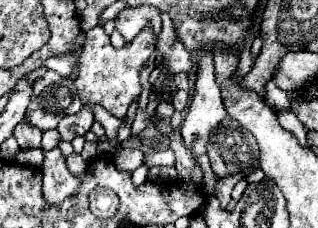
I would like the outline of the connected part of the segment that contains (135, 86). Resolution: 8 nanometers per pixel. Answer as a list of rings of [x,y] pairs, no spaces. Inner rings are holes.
[[[100,27],[90,29],[86,33],[84,51],[82,51],[82,59],[80,59],[80,73],[76,79],[78,97],[82,99],[82,103],[100,103],[106,111],[124,119],[128,107],[132,105],[132,101],[142,91],[140,71],[146,67],[152,53],[154,53],[154,31],[152,31],[152,27],[144,27],[144,31],[140,31],[122,49],[112,47],[110,37],[104,33],[104,29],[100,29]]]

